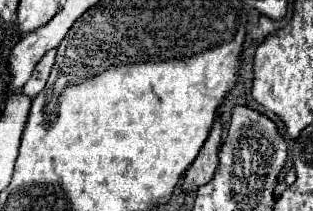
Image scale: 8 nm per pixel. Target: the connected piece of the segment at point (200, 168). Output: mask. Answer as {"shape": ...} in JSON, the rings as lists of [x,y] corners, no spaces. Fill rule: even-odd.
{"shape":[[[214,121],[212,131],[210,131],[208,139],[204,141],[198,157],[194,159],[194,163],[190,165],[190,169],[184,175],[184,185],[182,185],[184,193],[192,193],[200,185],[204,185],[212,179],[216,165],[218,165],[218,147],[222,143],[220,133],[222,133],[222,125],[220,125],[220,121]]]}

